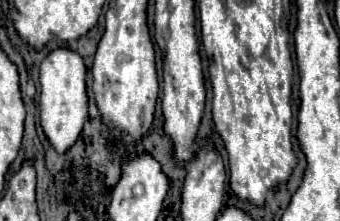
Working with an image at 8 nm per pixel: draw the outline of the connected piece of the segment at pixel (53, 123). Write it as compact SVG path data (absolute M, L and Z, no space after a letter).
M68 48L52 50L40 64L40 120L44 134L56 152L64 154L80 136L88 118L88 94L86 94L86 66L78 52Z

